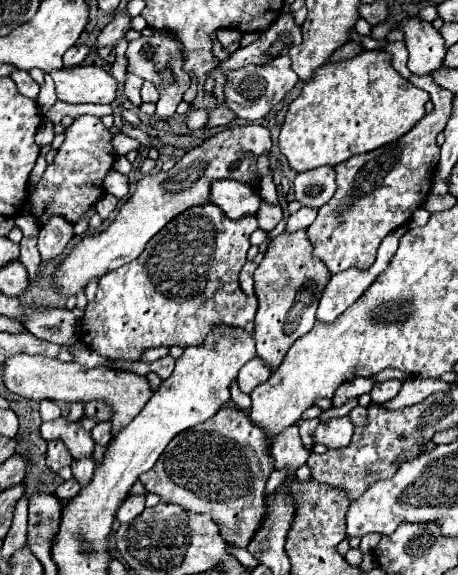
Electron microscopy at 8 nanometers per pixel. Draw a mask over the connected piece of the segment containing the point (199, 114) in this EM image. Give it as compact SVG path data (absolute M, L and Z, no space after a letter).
M198 109L192 111L187 116L187 126L190 130L202 128L208 120L208 110Z

